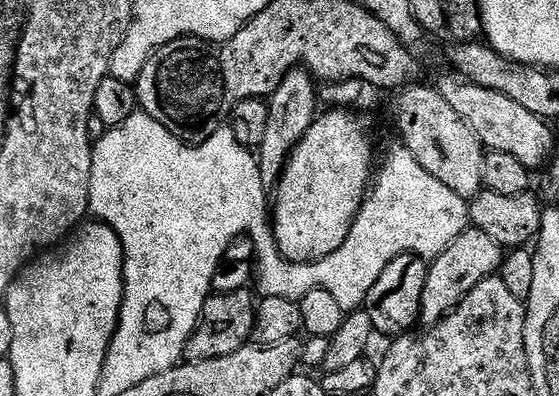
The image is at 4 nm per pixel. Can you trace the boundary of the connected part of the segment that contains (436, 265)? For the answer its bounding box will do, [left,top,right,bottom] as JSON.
[419,227,506,327]

